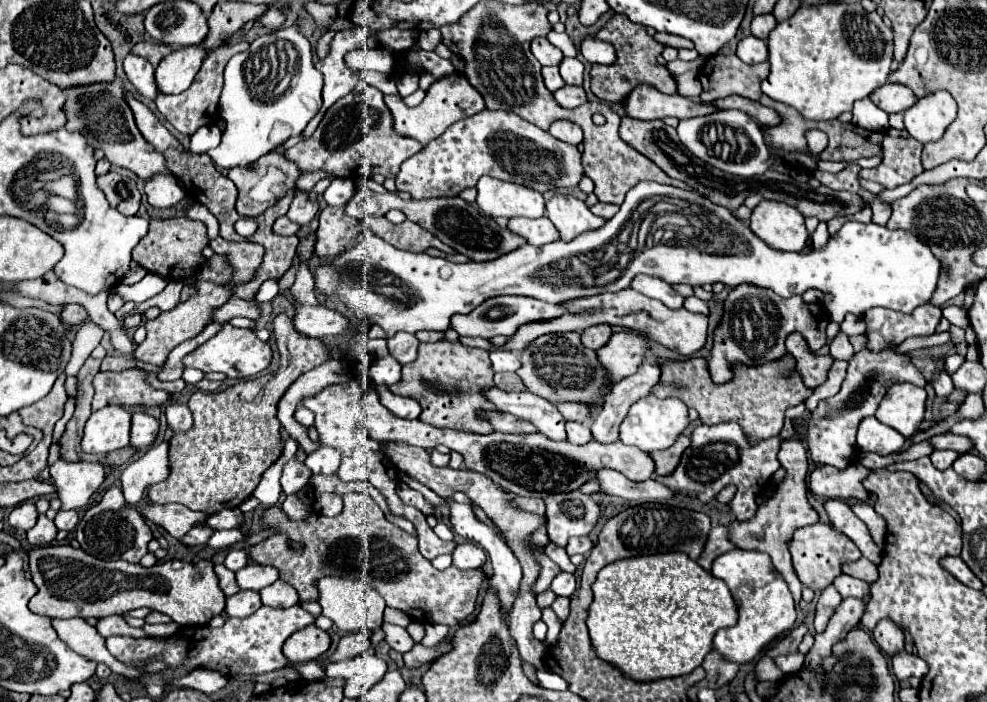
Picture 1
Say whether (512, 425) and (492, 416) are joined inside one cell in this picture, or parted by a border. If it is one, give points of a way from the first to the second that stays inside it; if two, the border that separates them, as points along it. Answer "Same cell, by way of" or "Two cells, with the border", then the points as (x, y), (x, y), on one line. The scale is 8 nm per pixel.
Same cell, by way of (502, 423)

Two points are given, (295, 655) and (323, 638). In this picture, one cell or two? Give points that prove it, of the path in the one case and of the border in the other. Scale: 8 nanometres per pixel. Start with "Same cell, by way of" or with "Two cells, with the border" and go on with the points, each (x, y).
Same cell, by way of (300, 655)

